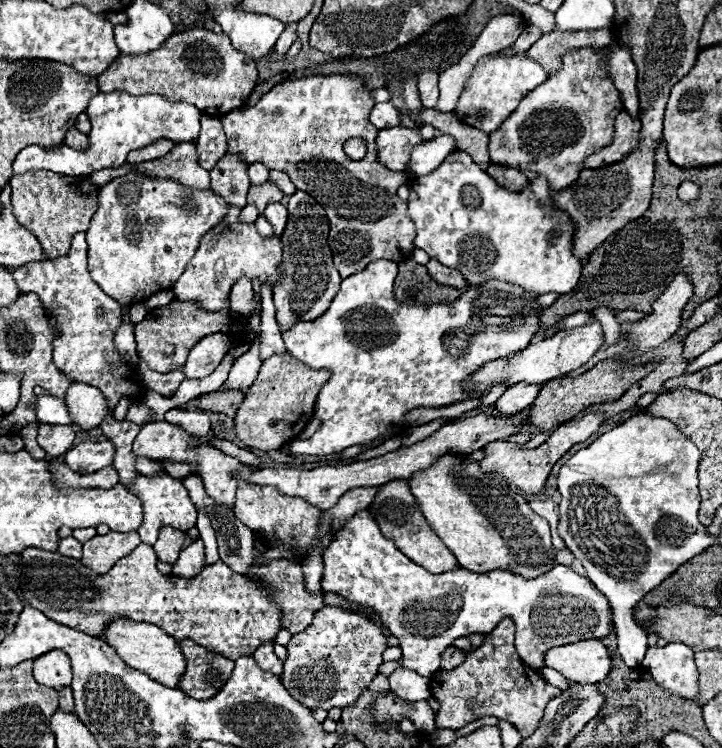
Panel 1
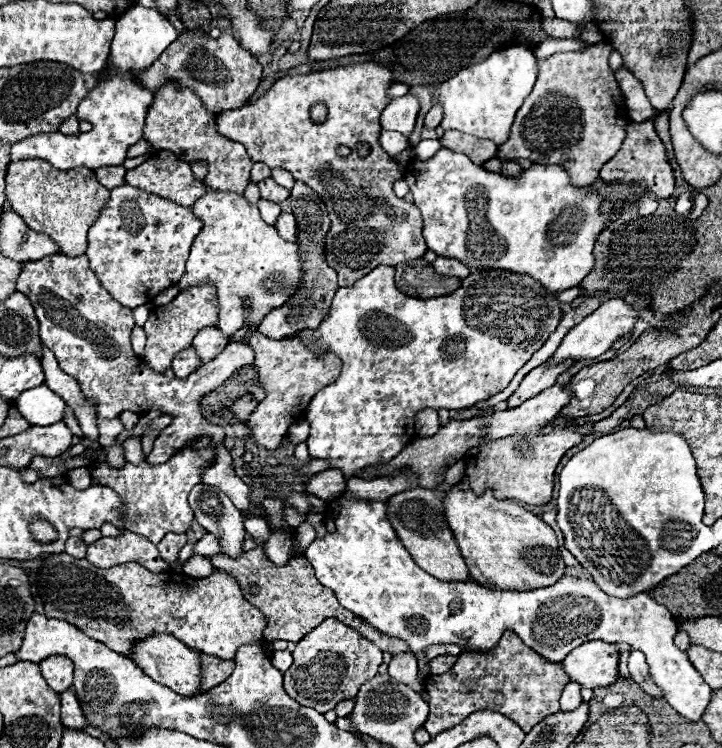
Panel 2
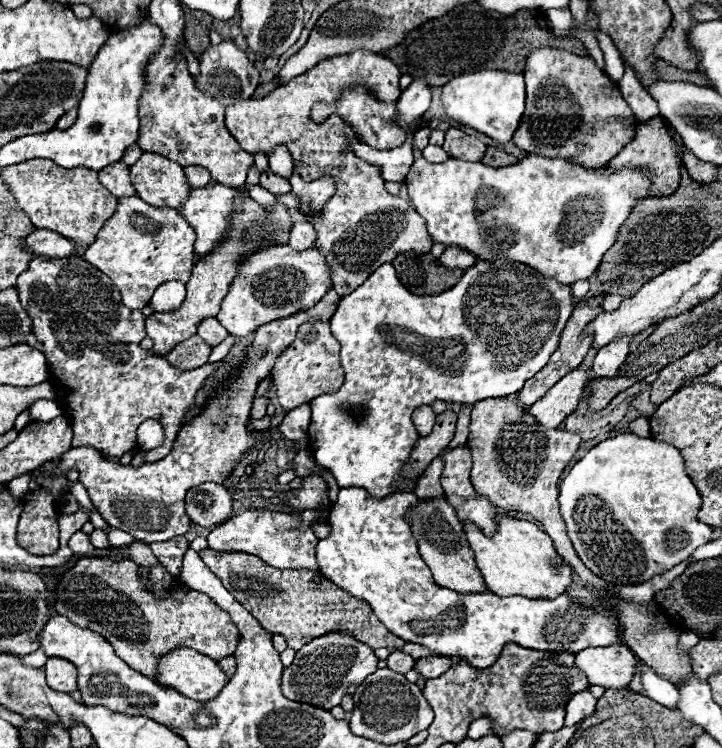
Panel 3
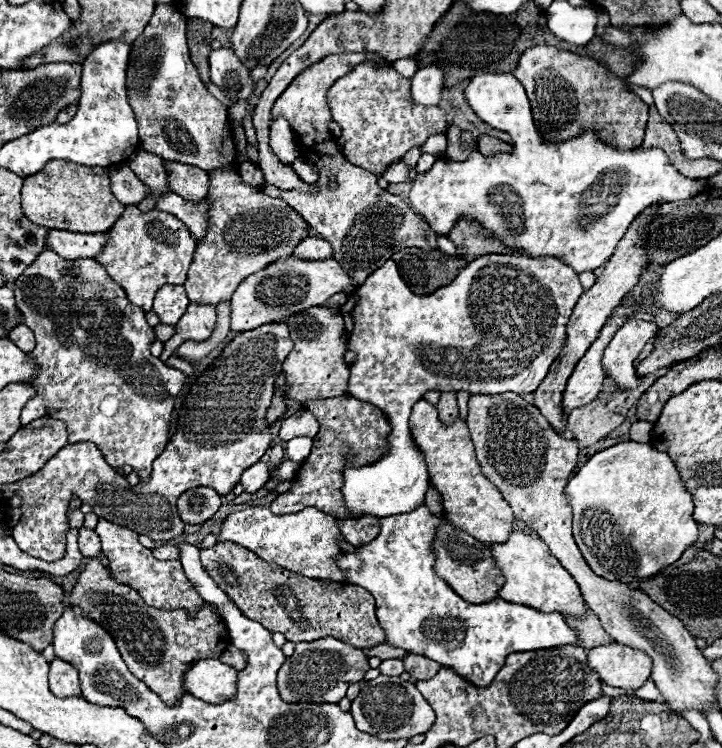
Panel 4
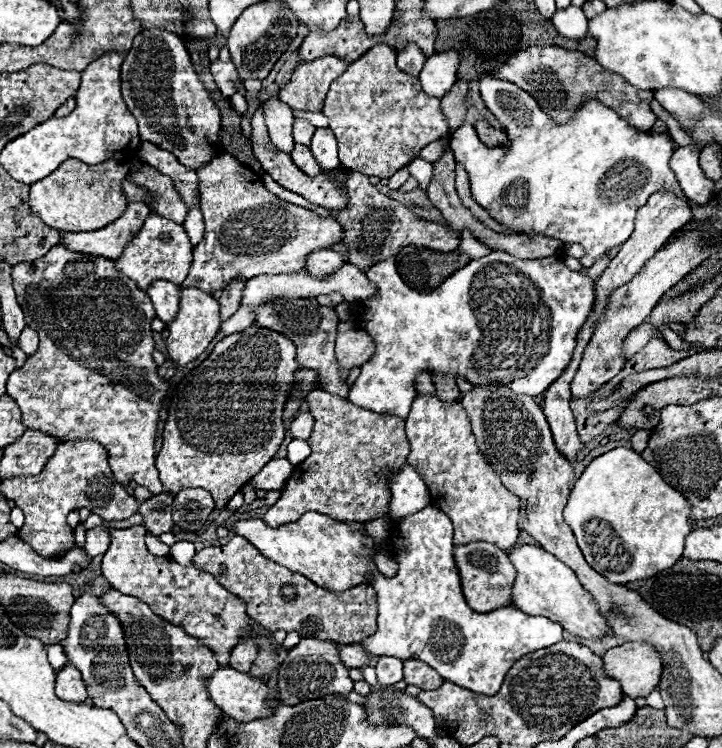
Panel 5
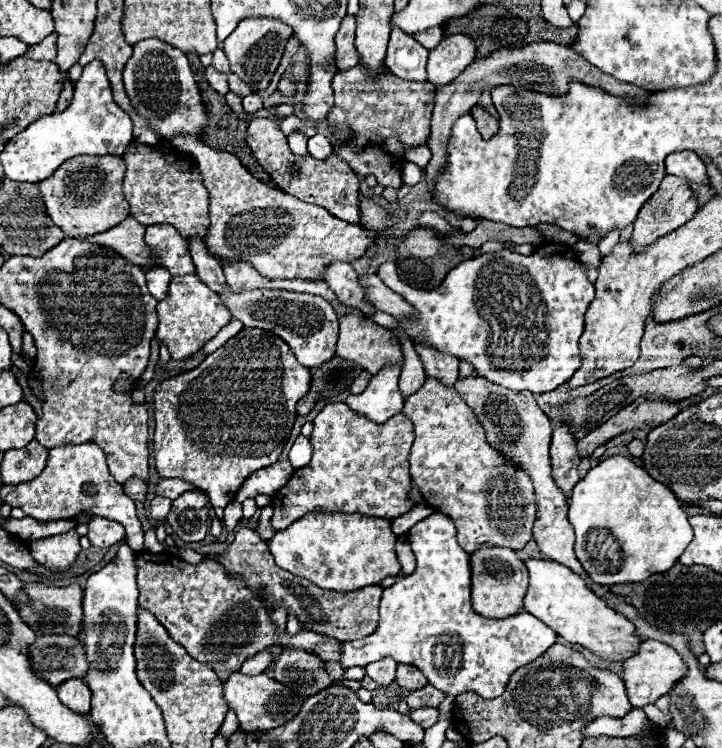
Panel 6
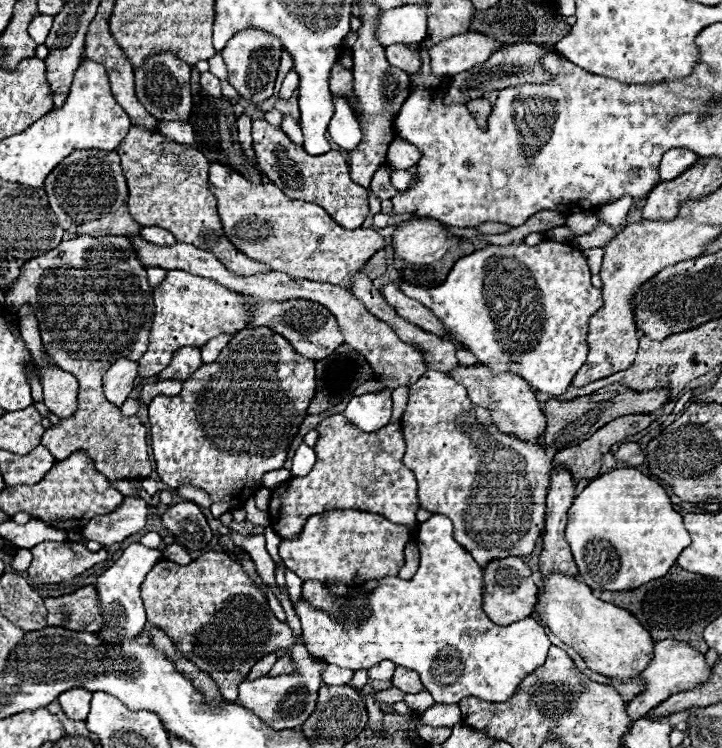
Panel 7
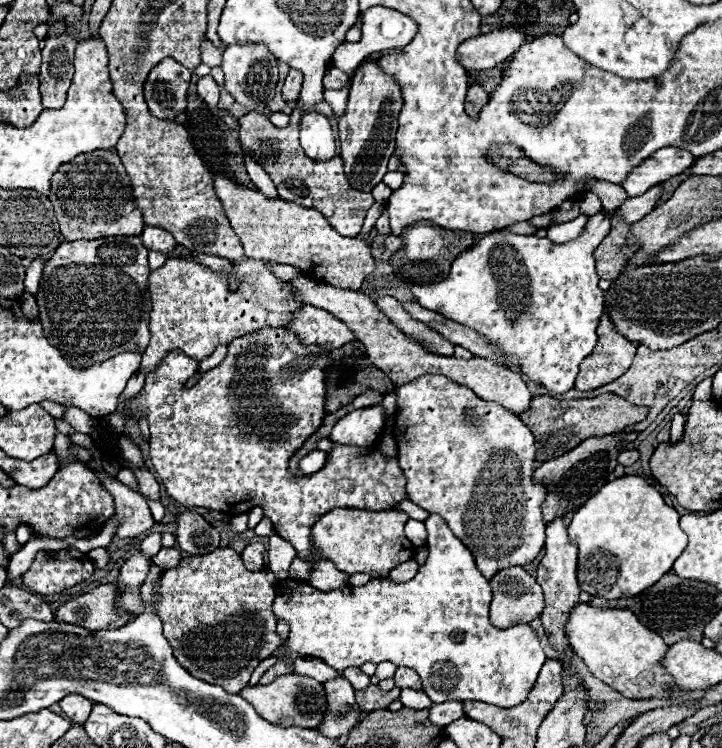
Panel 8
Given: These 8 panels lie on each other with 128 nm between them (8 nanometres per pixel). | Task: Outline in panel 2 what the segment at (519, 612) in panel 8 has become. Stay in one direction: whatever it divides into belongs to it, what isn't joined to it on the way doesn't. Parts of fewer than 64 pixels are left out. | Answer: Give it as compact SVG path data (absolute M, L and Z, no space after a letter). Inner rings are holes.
M460 460L460 466L452 466L446 476L444 482L432 490L424 490L424 488L414 488L414 490L406 490L400 492L396 496L392 496L388 500L388 518L398 534L398 538L402 540L402 544L406 546L406 550L412 554L414 562L424 568L428 574L436 576L438 580L472 580L470 570L464 562L464 558L460 556L458 544L454 540L454 534L444 518L444 496L446 490L450 486L454 486L456 482L460 482L464 478L466 472L466 464L464 460Z

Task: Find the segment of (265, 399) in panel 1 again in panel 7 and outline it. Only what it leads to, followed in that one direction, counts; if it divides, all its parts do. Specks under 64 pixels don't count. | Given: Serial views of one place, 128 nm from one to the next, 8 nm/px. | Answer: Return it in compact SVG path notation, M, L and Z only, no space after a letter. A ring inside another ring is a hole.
M246 296L246 300L254 300L254 318L250 326L268 326L274 332L282 334L290 344L296 348L298 354L308 356L312 360L320 360L330 356L342 342L344 336L338 330L336 318L320 304L310 300L286 300L286 302L272 302L272 300L256 300L252 296Z

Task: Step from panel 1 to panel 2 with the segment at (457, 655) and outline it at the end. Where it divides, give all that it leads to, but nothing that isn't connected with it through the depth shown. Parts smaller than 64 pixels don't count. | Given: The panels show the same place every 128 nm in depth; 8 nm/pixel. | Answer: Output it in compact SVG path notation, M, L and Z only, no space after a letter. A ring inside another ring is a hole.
M436 656L428 662L430 664L430 674L438 676L440 672L448 672L448 668L452 668L454 662L456 662L456 656Z

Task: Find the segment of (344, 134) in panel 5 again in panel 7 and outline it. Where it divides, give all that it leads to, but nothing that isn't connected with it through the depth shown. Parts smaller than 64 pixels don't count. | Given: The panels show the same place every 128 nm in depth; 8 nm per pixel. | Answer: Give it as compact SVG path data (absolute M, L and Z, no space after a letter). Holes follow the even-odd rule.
M340 64L332 66L332 72L330 72L330 90L336 92L336 94L346 94L346 98L350 100L350 106L352 108L356 106L354 92L352 92L352 72L344 70ZM382 166L378 172L376 172L376 184L372 184L372 192L376 198L380 200L388 200L392 198L398 190L390 184L390 166Z

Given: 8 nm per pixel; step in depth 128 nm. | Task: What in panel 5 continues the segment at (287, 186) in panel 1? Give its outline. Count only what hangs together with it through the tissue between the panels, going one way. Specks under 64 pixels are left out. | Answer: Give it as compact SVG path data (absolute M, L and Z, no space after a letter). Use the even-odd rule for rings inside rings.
M272 98L268 102L262 104L264 116L266 116L266 124L270 130L270 138L274 142L274 146L282 152L292 152L294 148L294 140L292 140L292 108L288 108L288 104L284 104L282 100Z

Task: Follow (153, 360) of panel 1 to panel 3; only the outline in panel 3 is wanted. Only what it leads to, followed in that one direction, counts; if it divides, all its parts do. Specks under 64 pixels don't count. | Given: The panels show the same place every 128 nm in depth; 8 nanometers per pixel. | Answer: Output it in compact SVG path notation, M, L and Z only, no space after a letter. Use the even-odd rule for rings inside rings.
M238 190L236 204L230 216L230 226L228 232L224 234L224 240L212 252L208 252L208 256L200 258L194 264L186 288L182 282L166 282L154 292L150 306L156 314L146 318L146 334L154 340L154 352L166 356L176 344L194 336L196 324L200 320L204 320L206 316L216 316L220 312L220 304L226 298L232 280L238 276L244 258L272 244L288 244L290 230L292 230L292 218L282 202L274 204L272 208L262 208L248 196L246 190Z

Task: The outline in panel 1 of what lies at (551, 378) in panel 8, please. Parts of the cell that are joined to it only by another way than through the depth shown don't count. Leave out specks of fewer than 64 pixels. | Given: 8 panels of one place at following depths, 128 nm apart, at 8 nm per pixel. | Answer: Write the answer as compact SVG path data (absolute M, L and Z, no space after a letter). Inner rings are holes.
M376 260L372 264L368 264L362 272L356 272L348 278L342 280L342 286L340 286L340 292L336 294L336 298L332 300L330 308L316 320L312 322L298 322L294 324L290 330L282 332L282 338L286 342L286 348L288 352L298 358L300 362L308 364L310 368L328 368L332 370L332 376L328 380L328 384L324 384L324 388L320 390L318 398L316 398L316 404L314 404L314 418L318 418L322 424L320 428L306 440L306 442L292 442L292 448L290 452L292 454L308 454L308 456L324 456L324 454L336 454L336 452L342 452L344 448L350 448L350 446L362 446L362 444L372 444L374 440L378 438L392 438L392 436L398 436L398 434L404 434L406 432L406 420L404 416L414 410L414 408L440 408L440 406L452 406L452 404L458 404L458 402L464 402L470 398L470 392L462 386L462 382L472 376L472 372L476 372L476 368L482 368L484 364L488 364L488 360L498 360L498 358L508 358L516 352L522 352L530 340L540 332L540 312L544 310L544 306L538 304L538 296L536 294L530 294L530 292L524 292L524 288L516 288L514 284L508 284L508 282L500 282L500 280L486 280L484 284L480 284L478 288L476 286L470 286L462 292L460 298L456 298L456 302L452 302L450 306L448 304L430 304L430 306L408 306L408 304L400 304L396 298L394 298L394 276L398 272L398 264L394 262L388 262L388 260Z

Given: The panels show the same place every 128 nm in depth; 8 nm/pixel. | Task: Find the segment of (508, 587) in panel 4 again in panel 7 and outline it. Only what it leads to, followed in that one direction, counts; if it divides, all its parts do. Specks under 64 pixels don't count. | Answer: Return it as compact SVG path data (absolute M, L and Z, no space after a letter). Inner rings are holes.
M552 574L538 592L536 612L540 612L542 620L564 644L572 646L584 658L592 672L606 678L620 682L640 678L654 658L654 638L646 628L630 612L596 598L578 578Z

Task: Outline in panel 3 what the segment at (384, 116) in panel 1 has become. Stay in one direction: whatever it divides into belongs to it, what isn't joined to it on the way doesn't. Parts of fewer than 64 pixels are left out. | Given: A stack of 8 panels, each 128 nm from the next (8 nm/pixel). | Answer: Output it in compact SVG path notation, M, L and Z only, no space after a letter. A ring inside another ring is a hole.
M414 80L398 98L398 124L408 128L430 108L432 92L426 80ZM408 136L406 144L400 148L376 150L367 144L352 141L351 149L359 158L380 168L380 174L386 182L404 182L404 176L408 174L408 168L414 162L412 136Z

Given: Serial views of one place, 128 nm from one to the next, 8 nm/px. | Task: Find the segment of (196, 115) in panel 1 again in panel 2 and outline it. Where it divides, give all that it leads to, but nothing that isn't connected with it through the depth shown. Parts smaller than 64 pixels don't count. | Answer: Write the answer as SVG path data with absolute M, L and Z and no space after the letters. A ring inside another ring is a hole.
M134 6L128 12L124 12L116 20L116 34L114 34L114 40L112 40L112 46L110 46L110 54L108 54L108 64L106 64L108 70L104 70L104 72L98 74L96 88L92 88L92 92L88 92L88 96L78 106L78 118L80 120L88 120L94 128L90 132L78 132L74 136L66 136L62 132L28 136L28 138L12 144L12 148L10 148L10 160L40 158L40 160L50 162L58 170L74 170L74 168L80 168L80 166L86 166L90 170L104 168L104 166L120 166L126 160L128 148L142 138L146 110L152 104L152 90L144 88L136 80L136 72L144 72L144 68L148 68L148 64L152 64L176 38L178 38L178 34L176 34L174 26L162 14L158 14L154 8Z

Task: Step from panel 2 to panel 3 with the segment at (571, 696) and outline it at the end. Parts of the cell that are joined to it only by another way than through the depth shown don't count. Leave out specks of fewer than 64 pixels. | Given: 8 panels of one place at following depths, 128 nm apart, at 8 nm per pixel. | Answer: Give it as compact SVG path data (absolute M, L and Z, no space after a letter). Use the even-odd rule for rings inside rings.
M588 690L578 692L566 706L566 724L580 724L584 718L588 718L588 714L596 712L596 704L598 698L594 698Z

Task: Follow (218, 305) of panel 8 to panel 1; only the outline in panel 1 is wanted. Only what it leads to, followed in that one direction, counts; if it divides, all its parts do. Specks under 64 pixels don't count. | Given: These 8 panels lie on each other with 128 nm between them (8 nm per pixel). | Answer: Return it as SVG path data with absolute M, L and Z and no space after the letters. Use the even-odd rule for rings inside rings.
M218 332L218 334L206 336L188 354L188 360L184 364L186 376L188 378L210 376L216 370L216 366L220 364L220 360L224 358L224 354L228 352L228 348L230 348L230 340L224 334Z

